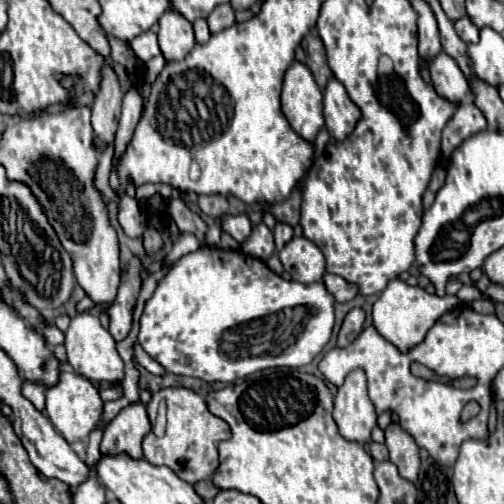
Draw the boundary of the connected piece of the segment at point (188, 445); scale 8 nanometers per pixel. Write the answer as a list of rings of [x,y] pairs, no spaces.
[[[168,387],[155,392],[147,404],[149,420],[155,426],[157,420],[157,410],[161,400],[167,404],[167,430],[165,436],[157,438],[153,432],[149,432],[143,438],[143,454],[145,460],[151,464],[165,464],[169,466],[181,480],[187,484],[195,484],[199,480],[209,480],[215,468],[219,466],[219,442],[227,440],[231,436],[229,426],[213,416],[205,404],[205,398],[201,398],[197,392],[185,387]]]

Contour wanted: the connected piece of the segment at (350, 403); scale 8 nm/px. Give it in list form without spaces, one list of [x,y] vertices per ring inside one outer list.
[[[363,370],[347,374],[335,396],[333,418],[341,436],[365,444],[371,438],[371,428],[377,424],[375,406],[367,394],[367,378]]]

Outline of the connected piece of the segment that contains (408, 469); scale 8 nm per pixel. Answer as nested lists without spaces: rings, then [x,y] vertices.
[[[391,422],[385,428],[385,446],[389,450],[389,460],[397,464],[401,476],[415,482],[421,464],[415,438],[411,438],[411,434],[407,434],[407,430],[399,426],[399,422]]]

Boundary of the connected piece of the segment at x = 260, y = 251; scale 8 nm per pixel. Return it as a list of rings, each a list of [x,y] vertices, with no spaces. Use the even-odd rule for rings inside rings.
[[[259,224],[259,226],[253,226],[253,232],[251,236],[245,240],[245,244],[241,246],[241,250],[245,254],[251,254],[253,258],[259,258],[263,262],[267,262],[273,252],[275,252],[275,242],[273,242],[273,232],[265,226],[265,224]]]

